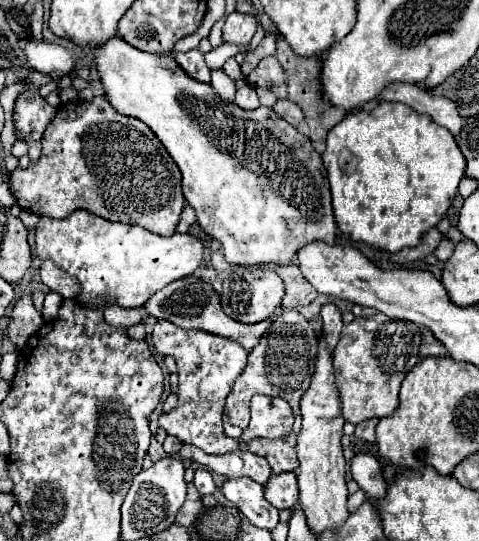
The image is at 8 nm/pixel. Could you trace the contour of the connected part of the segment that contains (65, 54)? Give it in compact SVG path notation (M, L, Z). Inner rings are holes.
M24 39L22 47L26 51L28 65L40 73L52 75L52 79L60 79L62 75L68 75L76 65L72 51L54 43L46 43L46 41L34 43L32 39Z

